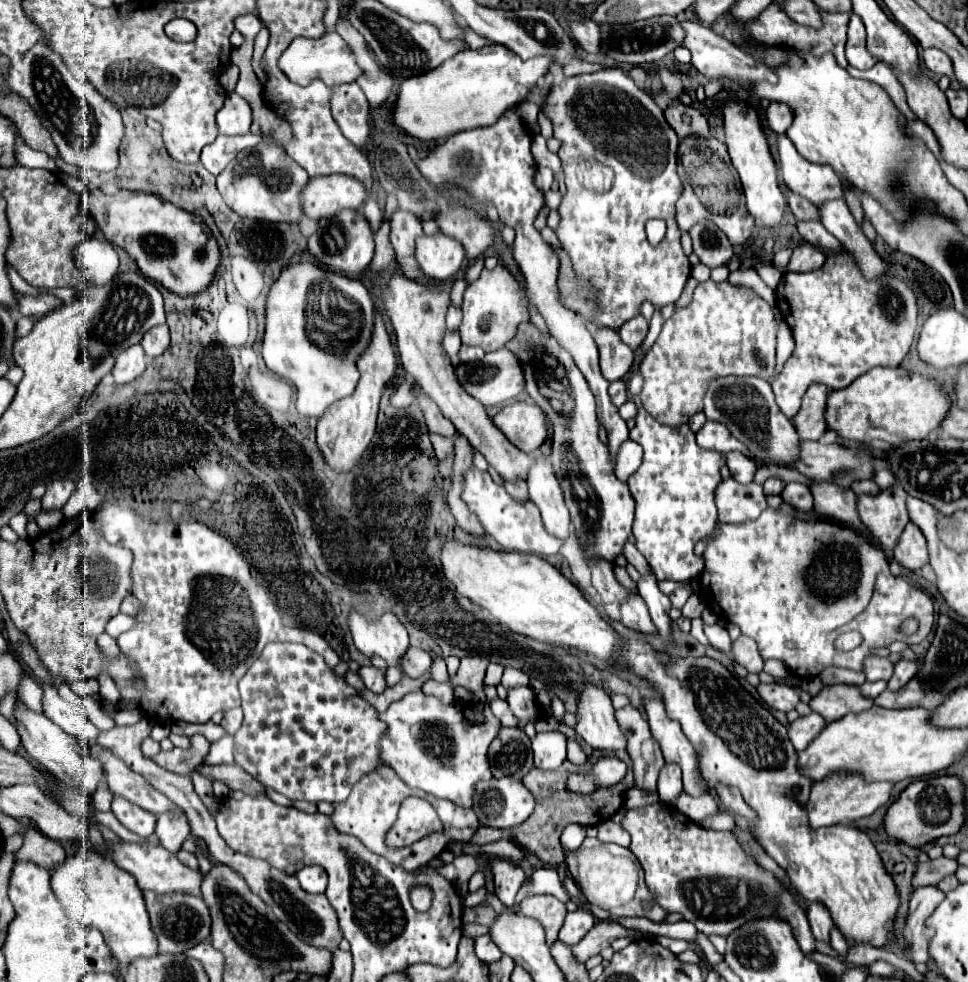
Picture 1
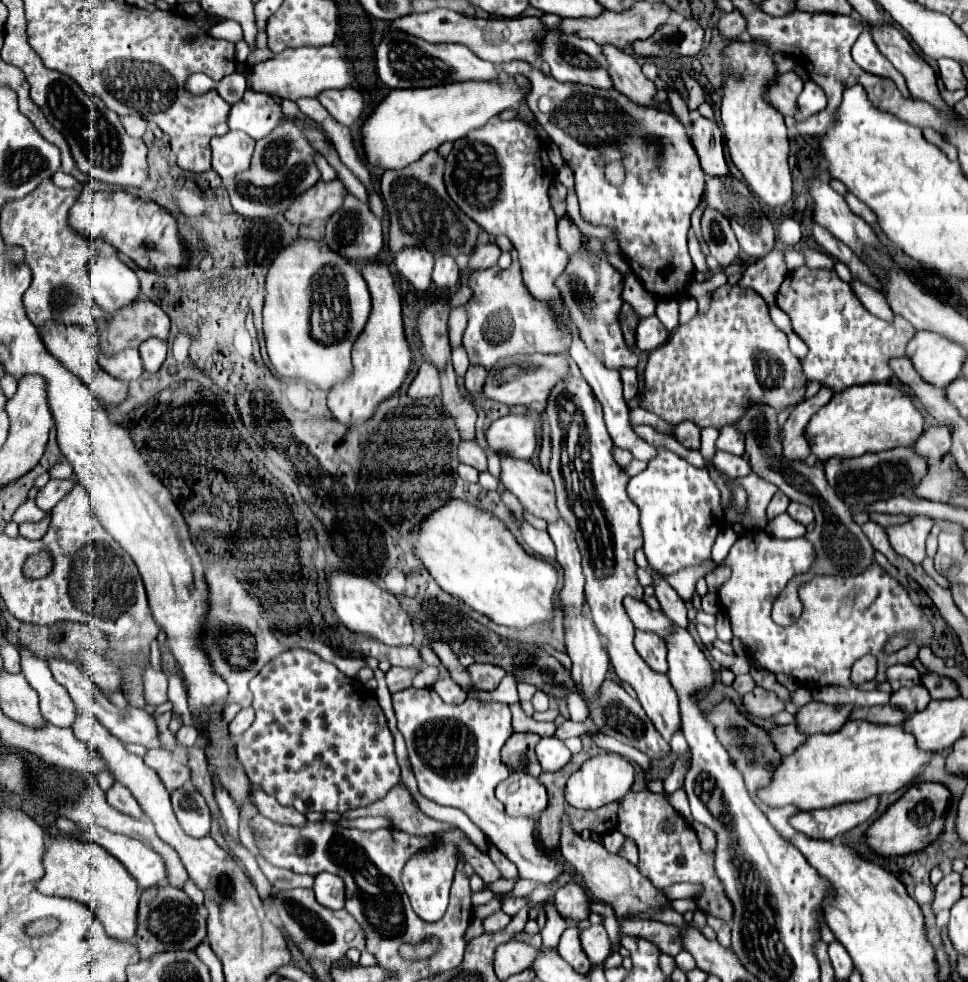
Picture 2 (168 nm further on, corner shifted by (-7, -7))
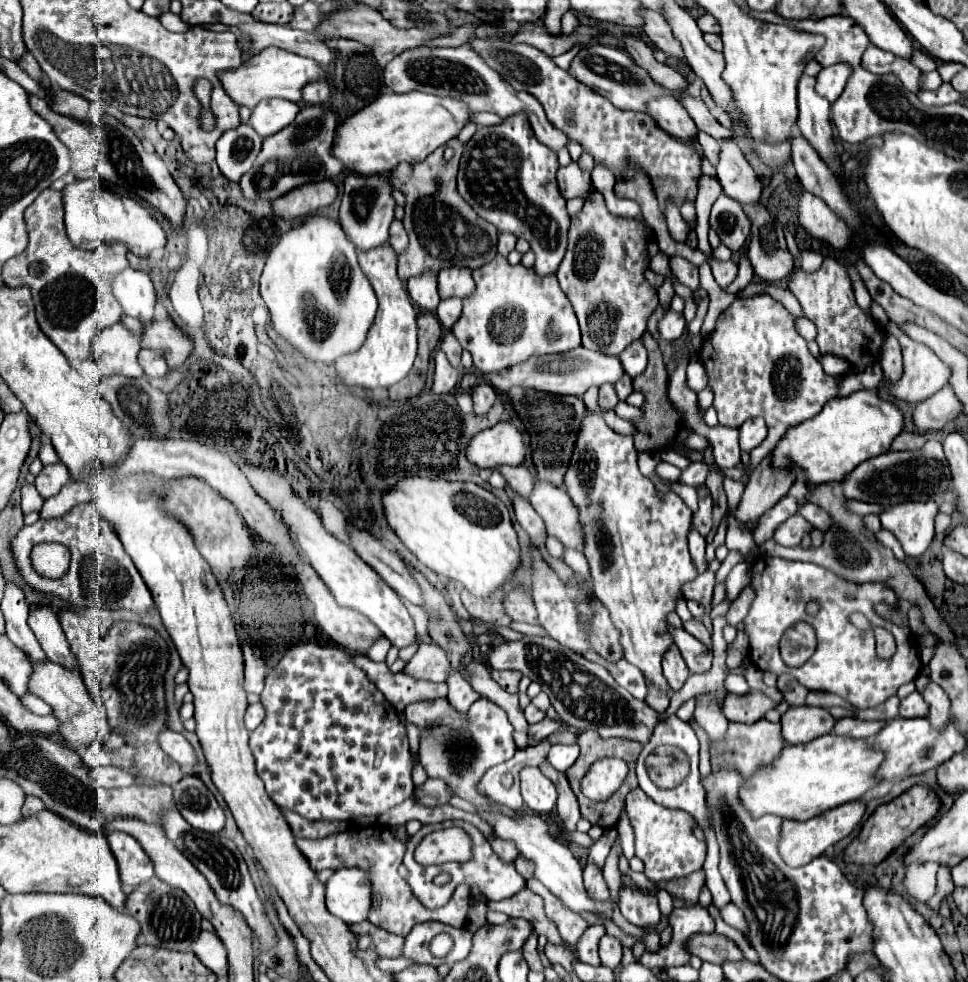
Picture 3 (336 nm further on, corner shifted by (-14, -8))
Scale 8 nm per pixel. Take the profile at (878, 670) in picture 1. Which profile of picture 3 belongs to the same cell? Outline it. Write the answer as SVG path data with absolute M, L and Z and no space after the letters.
M929 682L929 686L923 692L923 698L929 704L929 716L927 718L935 724L935 728L943 728L943 724L947 724L947 720L951 720L949 696L935 682Z

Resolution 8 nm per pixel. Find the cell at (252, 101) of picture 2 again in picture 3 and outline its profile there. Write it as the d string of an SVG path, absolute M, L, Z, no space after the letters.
M261 100L253 110L251 110L251 118L249 124L255 128L255 132L259 136L271 136L279 130L283 130L285 126L289 126L297 114L299 114L301 106L289 100Z

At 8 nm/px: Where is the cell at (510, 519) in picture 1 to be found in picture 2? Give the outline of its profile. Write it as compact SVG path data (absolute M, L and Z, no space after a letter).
M516 521L516 525L518 525L520 533L522 533L522 539L528 543L528 547L540 559L548 559L548 561L554 561L556 559L554 543L552 543L552 539L550 539L550 535L546 531L538 531L530 523L526 523L526 521Z

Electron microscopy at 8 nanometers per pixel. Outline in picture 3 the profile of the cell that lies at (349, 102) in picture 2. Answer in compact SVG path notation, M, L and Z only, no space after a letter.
M311 82L307 88L303 88L303 102L307 104L323 104L333 98L333 90L325 82Z

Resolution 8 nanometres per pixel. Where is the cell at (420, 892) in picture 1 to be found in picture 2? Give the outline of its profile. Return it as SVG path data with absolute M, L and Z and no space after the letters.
M448 831L448 833L438 833L442 837L442 845L438 849L434 849L432 853L424 853L424 855L416 855L414 859L410 859L402 871L402 881L404 881L404 889L406 895L412 903L414 913L424 919L424 921L440 921L444 917L446 911L446 903L448 903L448 891L452 885L452 877L454 877L454 867L458 865L460 857L466 859L466 863L470 863L476 873L484 879L484 883L492 883L500 877L500 871L494 867L494 863L490 861L488 855L480 853L462 831Z

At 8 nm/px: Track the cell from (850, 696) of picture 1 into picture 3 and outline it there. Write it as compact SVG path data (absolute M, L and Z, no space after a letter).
M793 706L781 716L783 740L787 744L807 744L823 734L829 734L835 726L835 718L825 708Z

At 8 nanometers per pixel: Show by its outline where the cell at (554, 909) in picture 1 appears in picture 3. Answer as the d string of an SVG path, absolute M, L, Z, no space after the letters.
M587 864L583 870L583 880L585 880L585 888L587 892L597 898L597 900L609 900L609 888L605 884L603 878L603 870L595 864Z

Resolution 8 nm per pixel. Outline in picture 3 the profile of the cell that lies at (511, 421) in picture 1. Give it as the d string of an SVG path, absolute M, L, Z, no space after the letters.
M499 422L471 436L467 444L467 460L477 468L519 466L527 454L521 432L509 422Z

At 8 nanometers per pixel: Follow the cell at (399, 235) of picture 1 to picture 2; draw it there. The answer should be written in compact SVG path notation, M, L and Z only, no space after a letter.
M404 247L394 257L396 269L406 277L416 289L428 289L430 273L434 267L434 255L426 247Z

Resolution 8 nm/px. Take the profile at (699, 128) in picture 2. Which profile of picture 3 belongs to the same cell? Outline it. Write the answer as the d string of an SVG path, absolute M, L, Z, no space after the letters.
M725 142L721 146L717 162L717 178L721 180L723 192L729 198L741 202L743 206L753 206L755 202L759 202L763 192L761 176L745 160L737 144Z

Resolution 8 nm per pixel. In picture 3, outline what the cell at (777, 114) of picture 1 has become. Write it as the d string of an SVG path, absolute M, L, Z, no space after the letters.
M835 64L831 68L823 68L817 76L817 92L825 96L829 102L835 102L843 92L849 76L851 68L847 68L847 64Z

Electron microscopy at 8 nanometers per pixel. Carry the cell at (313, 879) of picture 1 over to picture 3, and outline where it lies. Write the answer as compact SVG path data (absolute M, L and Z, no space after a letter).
M361 868L337 870L327 882L327 908L345 924L365 922L371 912L371 878Z

